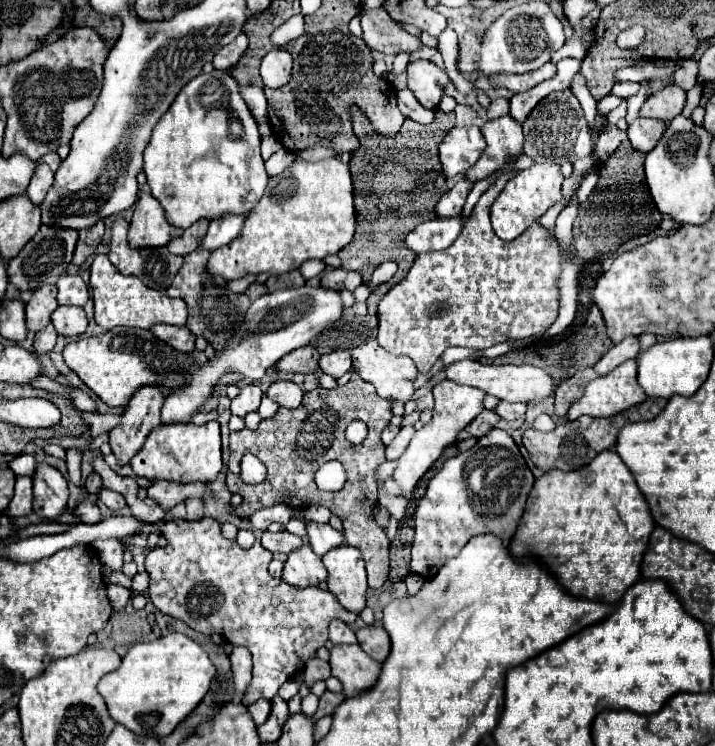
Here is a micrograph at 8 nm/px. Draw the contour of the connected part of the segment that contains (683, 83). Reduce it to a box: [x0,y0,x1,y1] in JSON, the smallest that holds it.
[674,61,698,91]

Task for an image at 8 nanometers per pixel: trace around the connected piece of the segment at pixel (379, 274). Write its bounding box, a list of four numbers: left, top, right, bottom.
[372,261,396,287]

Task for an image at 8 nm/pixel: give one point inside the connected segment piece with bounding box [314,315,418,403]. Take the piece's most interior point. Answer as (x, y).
(392, 376)

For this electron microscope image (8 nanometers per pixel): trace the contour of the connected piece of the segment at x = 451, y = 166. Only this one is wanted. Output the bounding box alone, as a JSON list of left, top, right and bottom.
[440,127,486,177]

